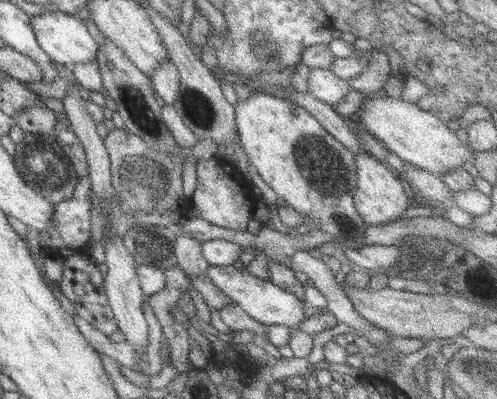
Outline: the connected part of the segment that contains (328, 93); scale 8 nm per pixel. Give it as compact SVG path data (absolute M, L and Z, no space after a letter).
M328 68L311 69L306 78L306 87L310 96L334 108L346 96L349 87L346 81L338 79L328 70Z

